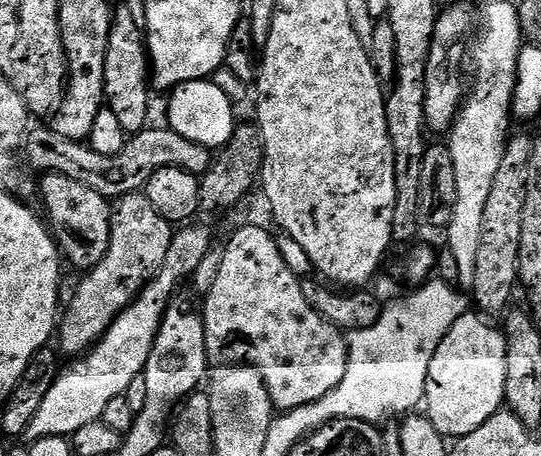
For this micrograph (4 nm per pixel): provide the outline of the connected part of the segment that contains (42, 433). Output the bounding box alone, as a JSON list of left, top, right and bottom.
[26,225,213,440]

